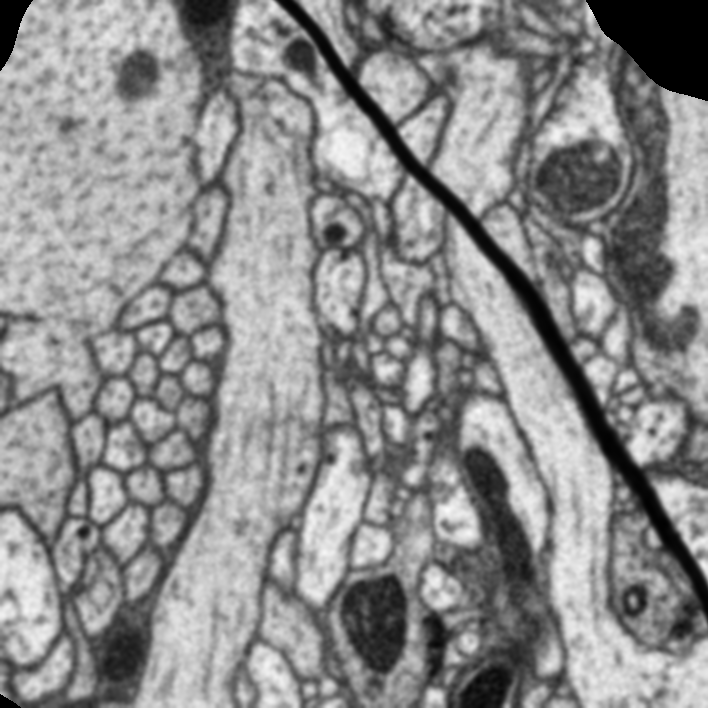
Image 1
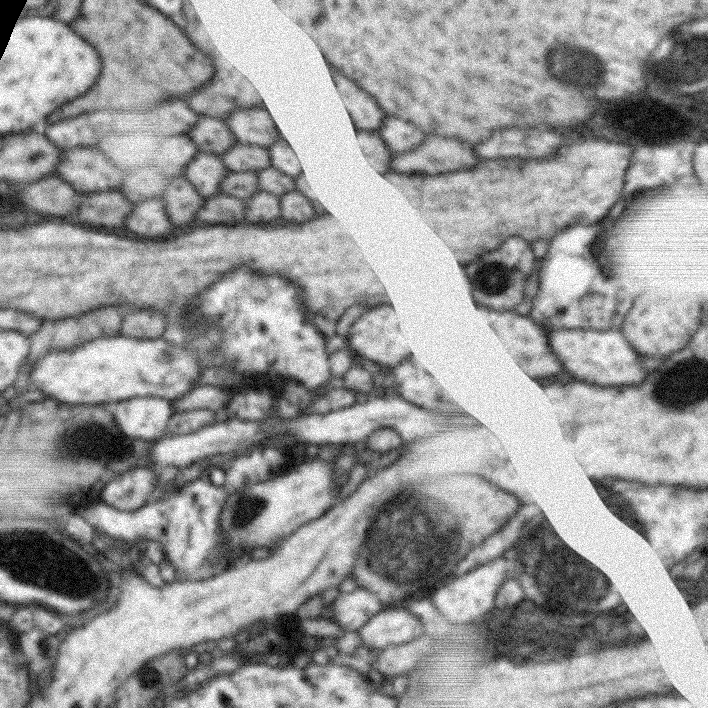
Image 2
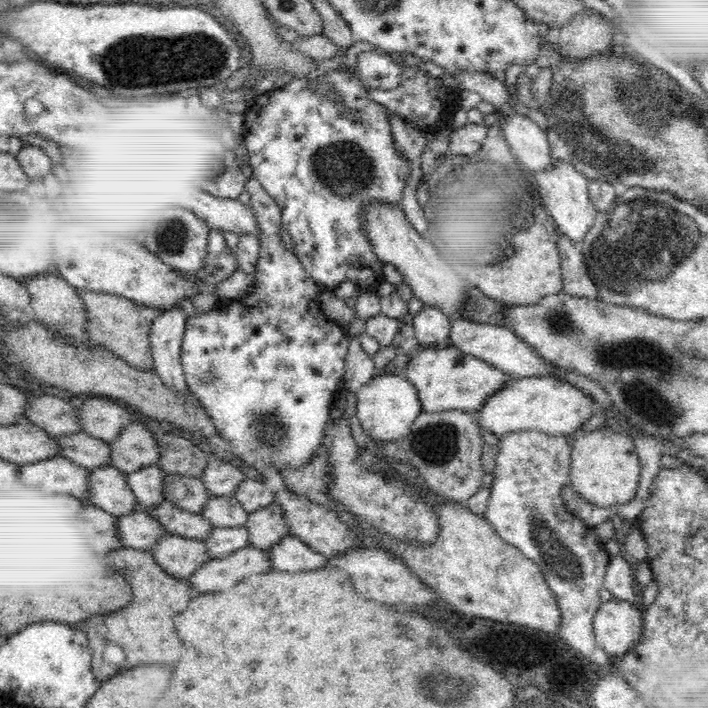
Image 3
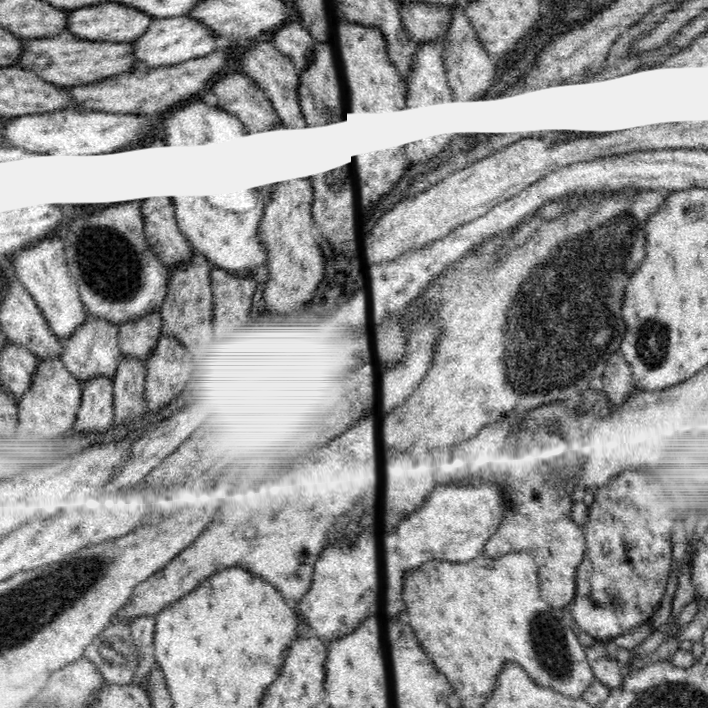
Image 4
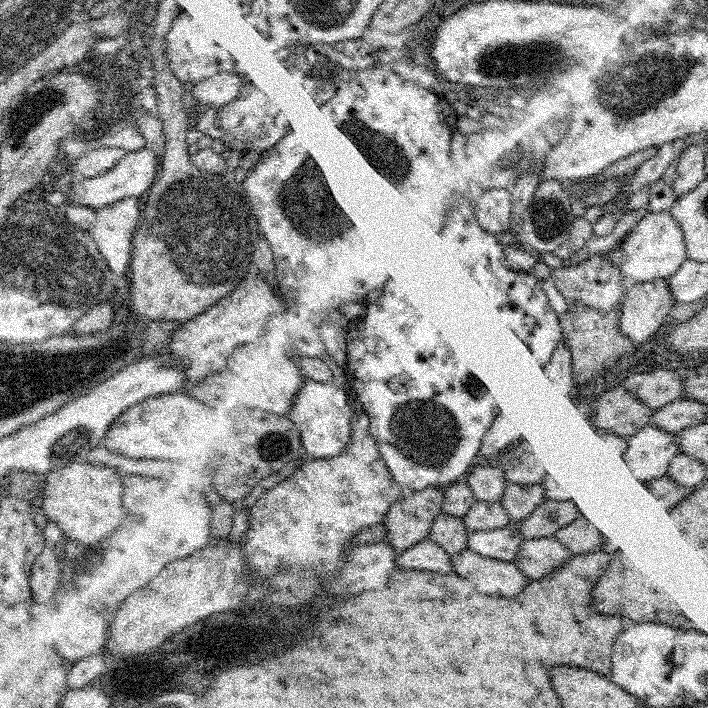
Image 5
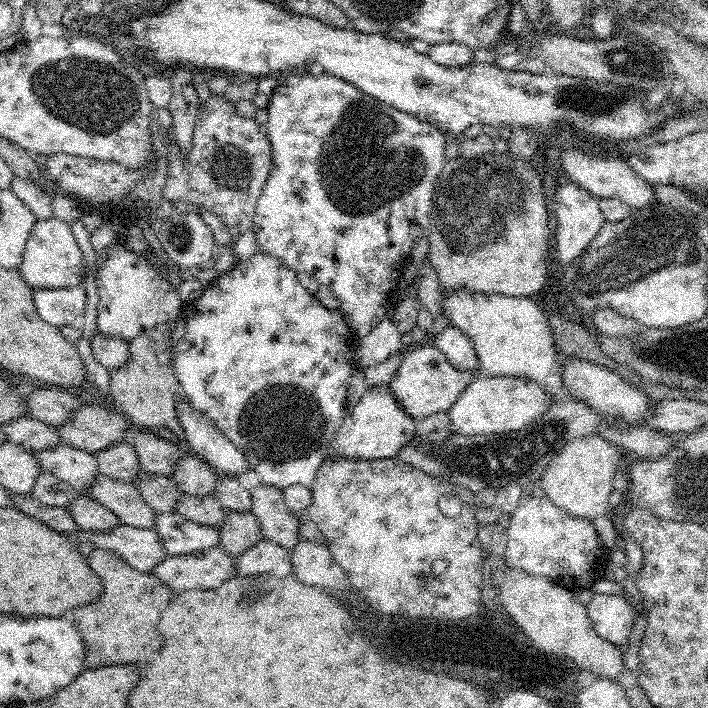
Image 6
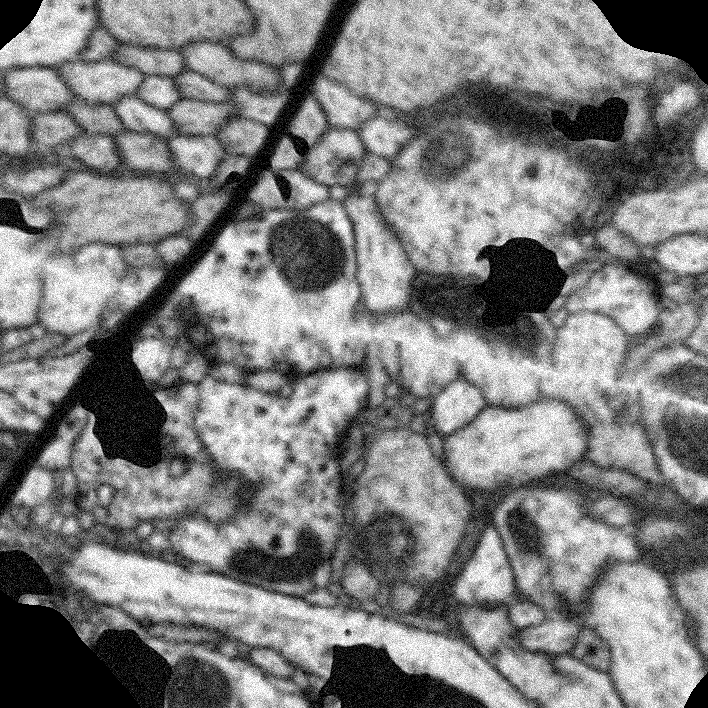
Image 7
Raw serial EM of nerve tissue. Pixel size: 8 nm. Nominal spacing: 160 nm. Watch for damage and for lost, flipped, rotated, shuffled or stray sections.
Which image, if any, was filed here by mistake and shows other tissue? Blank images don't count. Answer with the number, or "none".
4

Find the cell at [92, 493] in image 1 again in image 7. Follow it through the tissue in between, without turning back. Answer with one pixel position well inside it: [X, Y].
[105, 81]

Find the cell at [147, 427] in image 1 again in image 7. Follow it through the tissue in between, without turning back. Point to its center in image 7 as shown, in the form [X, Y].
[197, 155]

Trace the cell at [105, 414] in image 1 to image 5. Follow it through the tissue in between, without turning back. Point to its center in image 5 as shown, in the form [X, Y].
[584, 537]

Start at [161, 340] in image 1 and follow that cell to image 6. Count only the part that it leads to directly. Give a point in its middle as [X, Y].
[178, 535]

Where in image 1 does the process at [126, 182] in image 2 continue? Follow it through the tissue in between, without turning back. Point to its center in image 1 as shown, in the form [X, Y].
[144, 486]

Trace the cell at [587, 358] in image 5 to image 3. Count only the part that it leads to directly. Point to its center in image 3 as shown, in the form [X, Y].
[122, 328]

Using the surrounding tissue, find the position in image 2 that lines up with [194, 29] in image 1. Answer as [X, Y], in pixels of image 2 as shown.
[642, 112]

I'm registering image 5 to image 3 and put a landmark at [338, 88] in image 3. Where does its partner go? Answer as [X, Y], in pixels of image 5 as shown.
[367, 91]

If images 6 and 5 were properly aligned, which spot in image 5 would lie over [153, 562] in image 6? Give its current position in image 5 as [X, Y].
[546, 567]

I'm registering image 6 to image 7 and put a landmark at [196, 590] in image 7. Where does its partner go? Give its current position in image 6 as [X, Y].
[343, 67]

